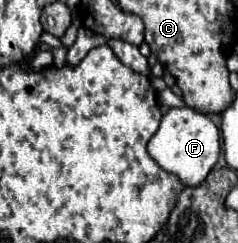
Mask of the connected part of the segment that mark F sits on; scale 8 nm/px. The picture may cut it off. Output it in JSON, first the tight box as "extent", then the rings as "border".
{"extent":[148,107,220,185],"border":[[[190,107],[170,109],[152,139],[148,141],[148,155],[168,173],[176,175],[184,185],[202,185],[220,157],[220,131],[210,117],[192,111]]]}

